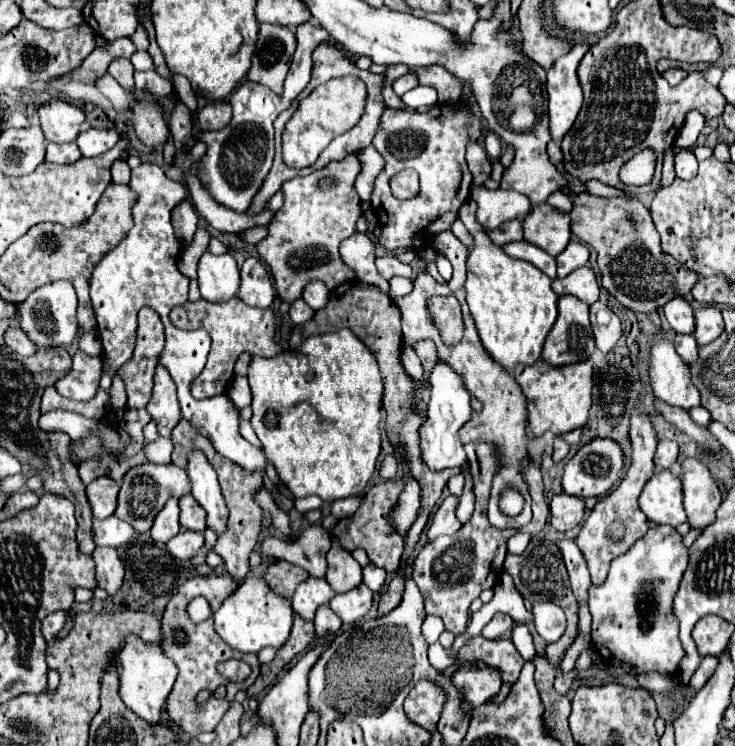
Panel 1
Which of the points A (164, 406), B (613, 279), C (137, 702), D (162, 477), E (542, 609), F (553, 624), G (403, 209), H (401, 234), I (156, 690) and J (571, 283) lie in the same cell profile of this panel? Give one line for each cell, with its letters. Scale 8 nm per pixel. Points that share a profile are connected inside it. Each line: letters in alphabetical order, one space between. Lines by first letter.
A
B
C I
D
E F
G H
J

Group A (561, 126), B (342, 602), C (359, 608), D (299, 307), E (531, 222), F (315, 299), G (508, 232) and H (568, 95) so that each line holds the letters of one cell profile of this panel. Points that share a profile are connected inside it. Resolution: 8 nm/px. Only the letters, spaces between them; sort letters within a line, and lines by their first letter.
A H
B C
D
E
F
G

